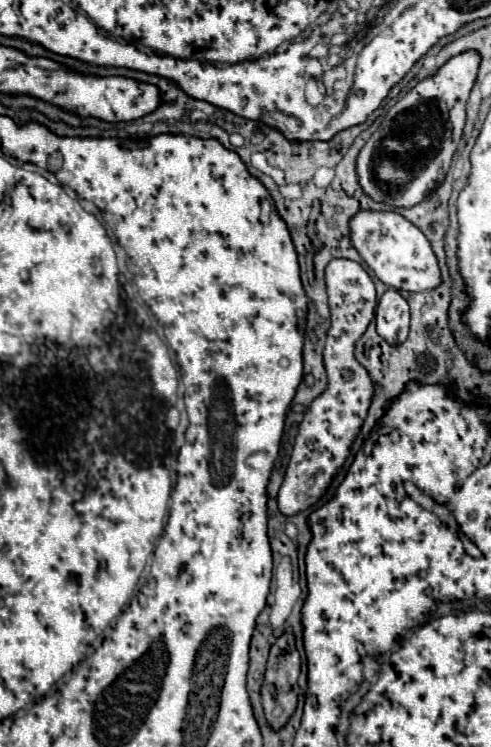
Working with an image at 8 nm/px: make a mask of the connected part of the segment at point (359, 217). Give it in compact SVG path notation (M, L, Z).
M361 210L351 220L351 242L375 276L395 290L433 290L441 284L441 270L425 234L397 212Z

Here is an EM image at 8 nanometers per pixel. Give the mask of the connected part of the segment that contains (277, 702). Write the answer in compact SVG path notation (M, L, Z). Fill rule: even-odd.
M285 632L283 636L279 636L275 640L275 644L271 646L271 654L269 654L269 662L267 662L267 674L261 686L261 702L263 702L263 710L265 710L265 720L271 726L271 730L281 730L291 714L295 712L297 706L297 678L301 672L301 656L295 648L295 638L291 632Z

